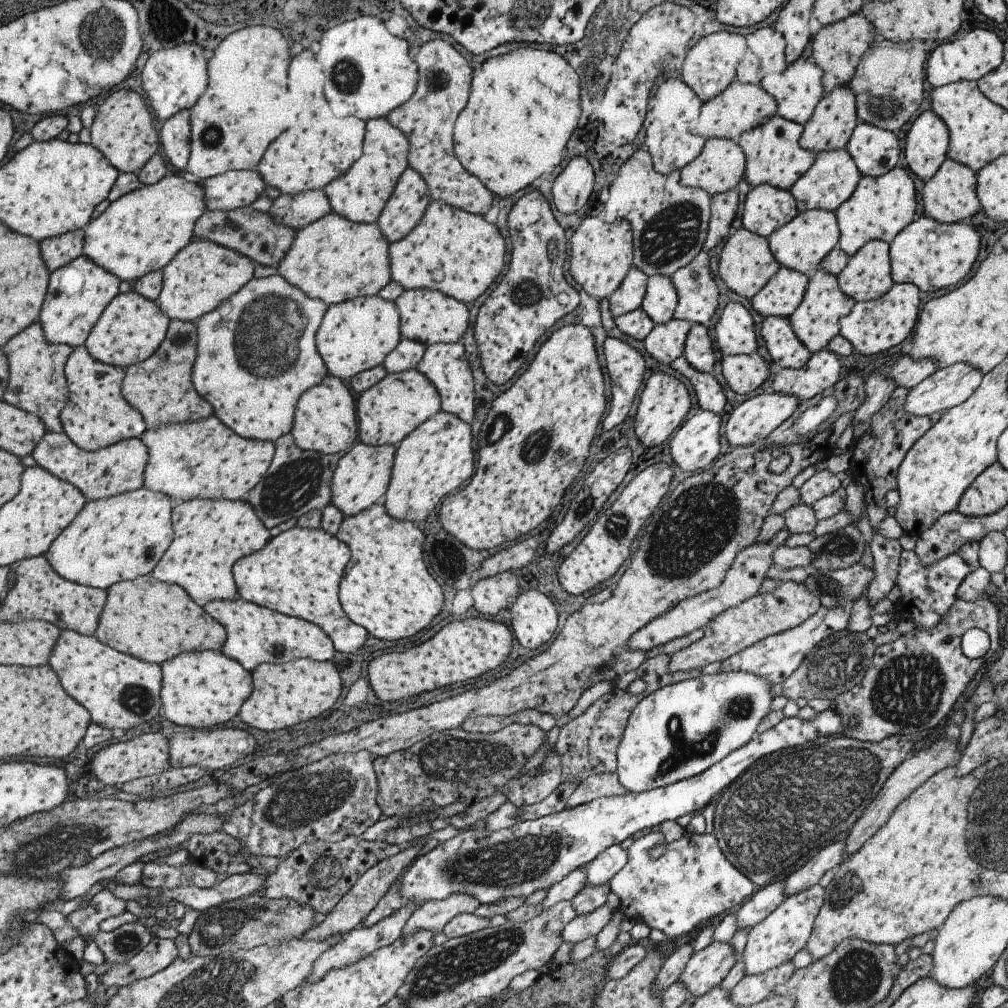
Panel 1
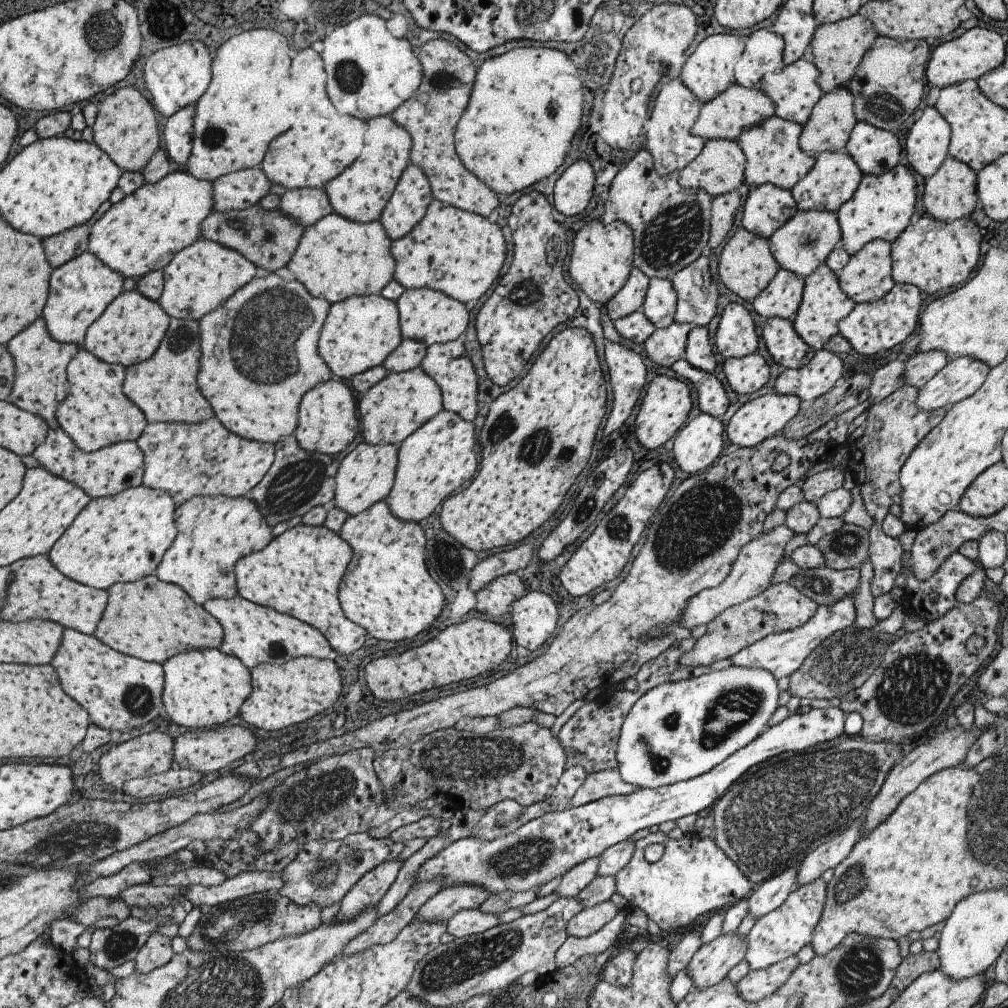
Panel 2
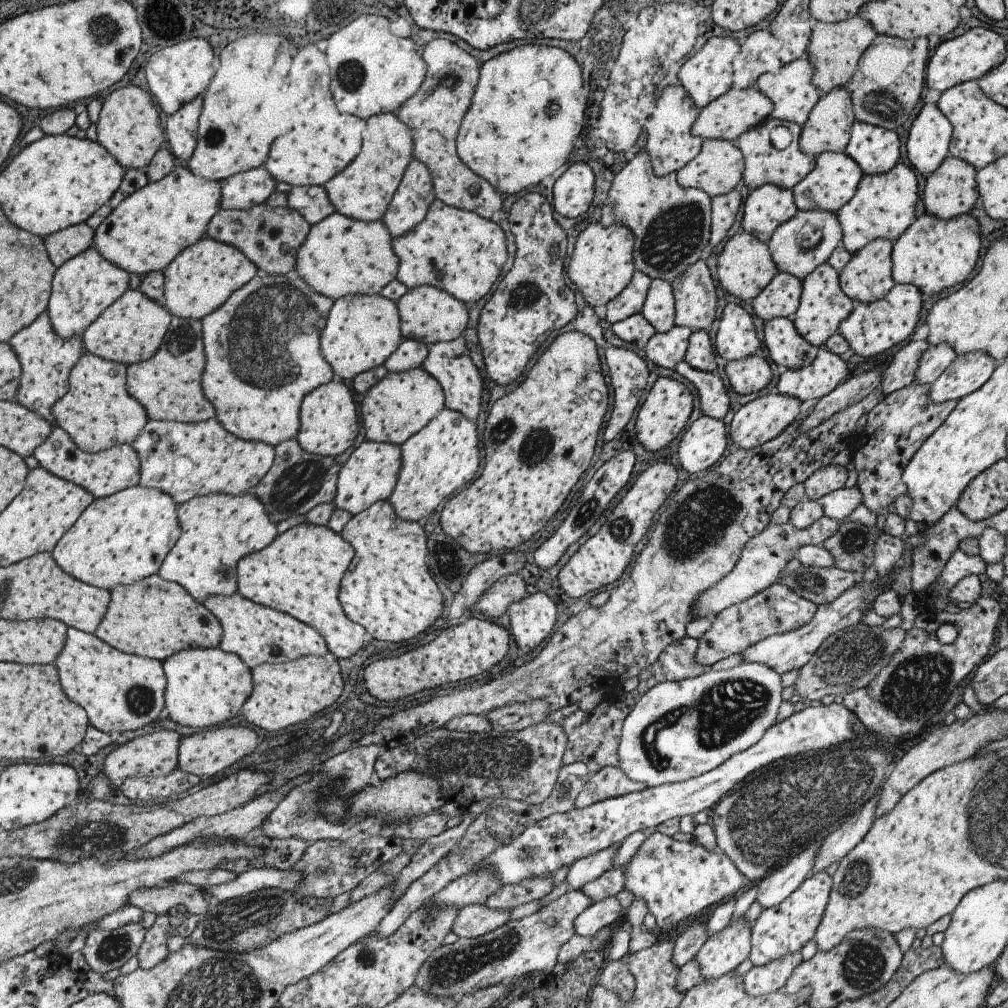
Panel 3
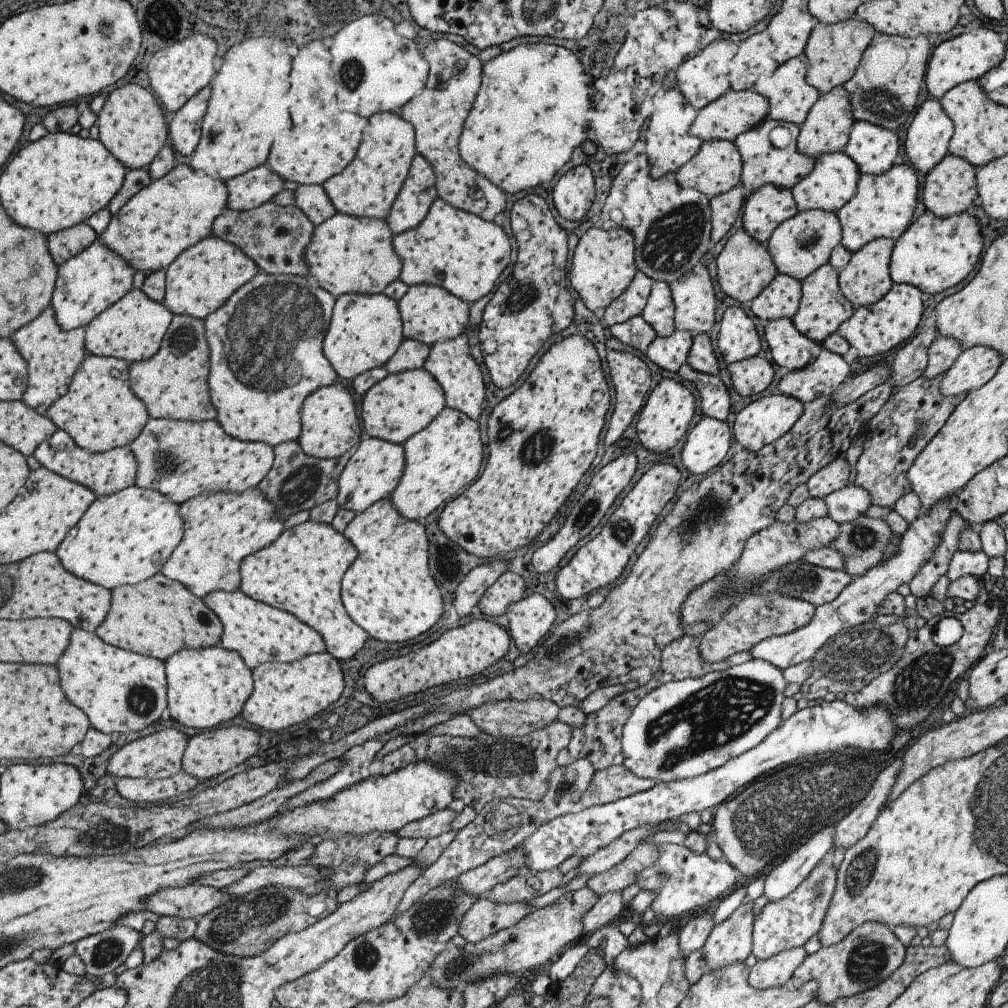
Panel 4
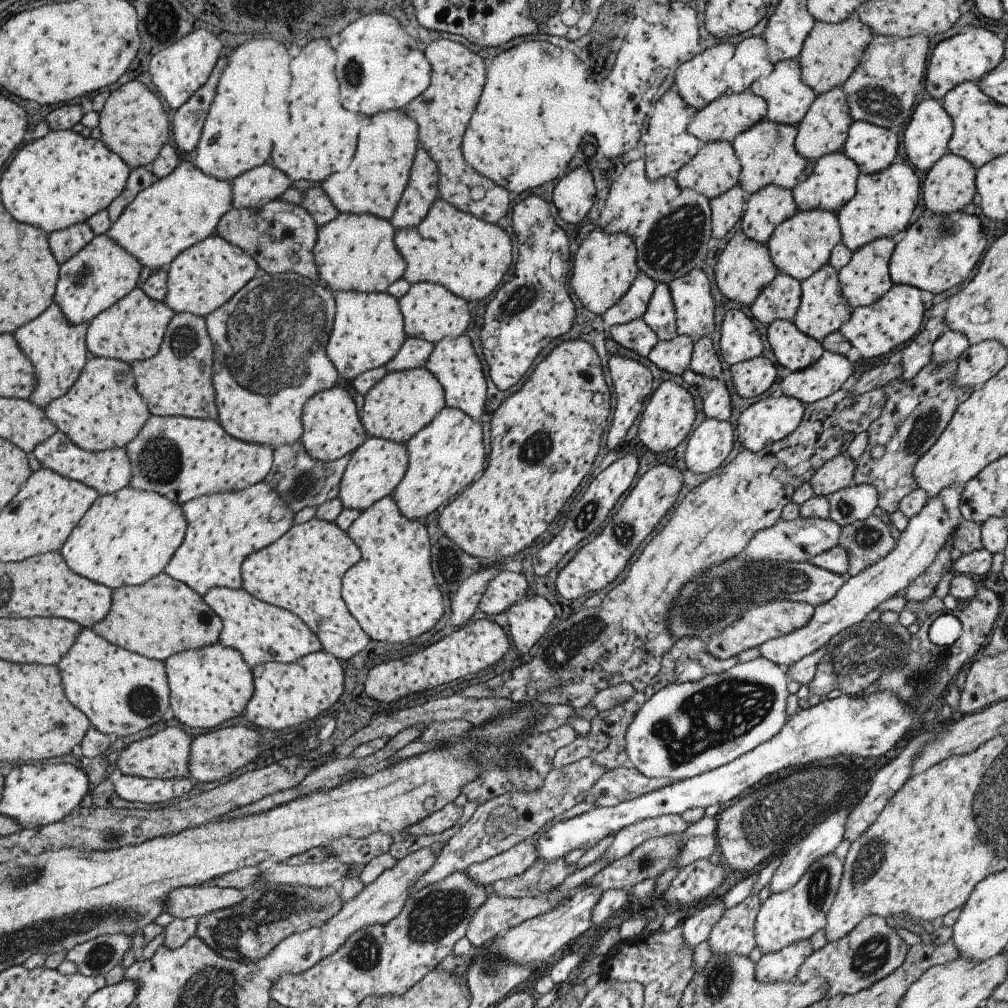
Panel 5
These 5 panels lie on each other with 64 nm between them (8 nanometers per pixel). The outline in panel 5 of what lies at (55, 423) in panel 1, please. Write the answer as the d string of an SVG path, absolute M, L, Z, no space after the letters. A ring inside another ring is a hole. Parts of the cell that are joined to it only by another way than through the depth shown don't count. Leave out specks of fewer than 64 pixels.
M52 304L38 318L22 326L13 334L14 340L18 342L20 350L28 356L34 366L36 376L36 388L32 396L28 398L32 406L45 409L61 396L64 396L80 376L89 358L89 351L86 347L86 330L88 323L68 324L64 314L60 312L58 304Z

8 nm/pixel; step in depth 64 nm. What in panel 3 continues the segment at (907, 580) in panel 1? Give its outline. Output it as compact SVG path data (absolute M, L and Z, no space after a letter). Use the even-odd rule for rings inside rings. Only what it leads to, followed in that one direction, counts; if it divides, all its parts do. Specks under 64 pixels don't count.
M959 549L956 550L949 557L946 566L942 568L940 576L926 590L914 593L916 606L927 613L933 611L934 614L954 609L957 607L957 603L948 596L952 592L952 588L966 576L984 576L986 568L986 562L979 555L970 556ZM937 587L939 590L936 590Z

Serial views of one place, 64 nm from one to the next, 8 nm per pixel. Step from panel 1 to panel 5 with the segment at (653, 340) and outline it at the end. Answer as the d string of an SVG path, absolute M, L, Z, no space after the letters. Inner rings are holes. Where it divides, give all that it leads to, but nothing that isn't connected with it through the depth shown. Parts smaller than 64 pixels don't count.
M677 335L668 341L659 340L647 358L670 374L682 375L690 367L694 343L695 339L687 335Z

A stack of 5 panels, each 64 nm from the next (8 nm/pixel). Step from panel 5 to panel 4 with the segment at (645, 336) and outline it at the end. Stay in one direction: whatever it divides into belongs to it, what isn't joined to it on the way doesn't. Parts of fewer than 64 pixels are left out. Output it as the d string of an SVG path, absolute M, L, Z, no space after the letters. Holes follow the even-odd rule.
M642 316L630 318L630 320L624 323L617 323L609 329L614 338L624 345L628 344L628 346L640 350L644 354L652 340L657 336L654 328L649 326Z

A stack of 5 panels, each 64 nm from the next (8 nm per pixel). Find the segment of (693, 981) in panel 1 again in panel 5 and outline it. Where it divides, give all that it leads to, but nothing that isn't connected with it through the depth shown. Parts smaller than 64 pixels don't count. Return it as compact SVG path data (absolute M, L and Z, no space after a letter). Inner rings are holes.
M748 896L738 906L726 910L707 939L716 956L747 956L755 948L754 924L761 908L759 896Z

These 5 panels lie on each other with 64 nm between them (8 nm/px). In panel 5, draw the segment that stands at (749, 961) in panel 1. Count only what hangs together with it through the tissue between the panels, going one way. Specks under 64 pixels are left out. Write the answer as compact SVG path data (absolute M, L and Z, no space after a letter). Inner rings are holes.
M828 853L806 870L796 886L786 892L768 896L754 924L755 946L761 950L762 956L778 952L790 944L810 940L816 932L826 927L826 914L838 893L843 865L844 861L836 854Z

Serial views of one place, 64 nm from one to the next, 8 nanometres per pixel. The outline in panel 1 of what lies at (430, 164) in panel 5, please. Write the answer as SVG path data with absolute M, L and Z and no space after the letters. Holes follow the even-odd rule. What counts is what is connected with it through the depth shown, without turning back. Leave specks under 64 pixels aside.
M408 166L400 175L392 196L377 220L389 243L400 240L420 222L432 198L426 181Z

